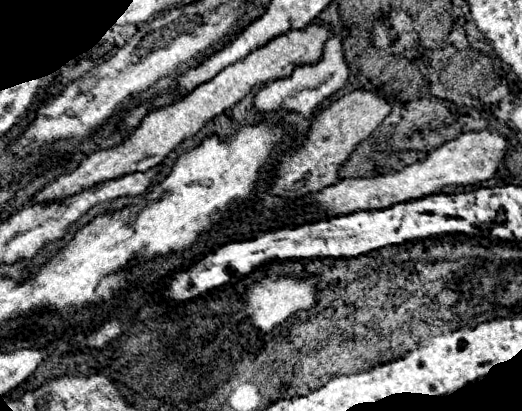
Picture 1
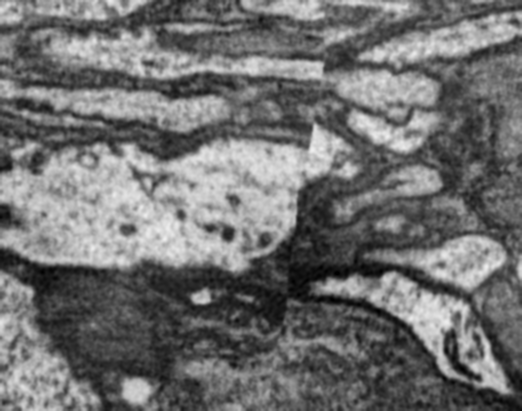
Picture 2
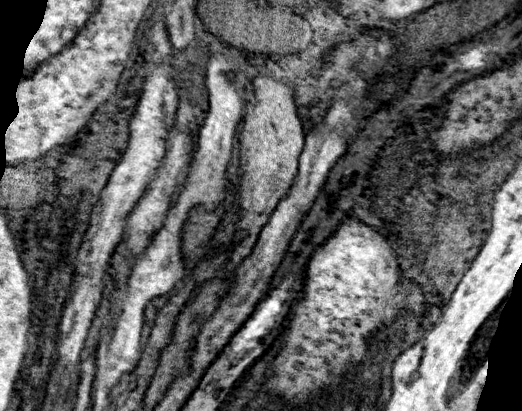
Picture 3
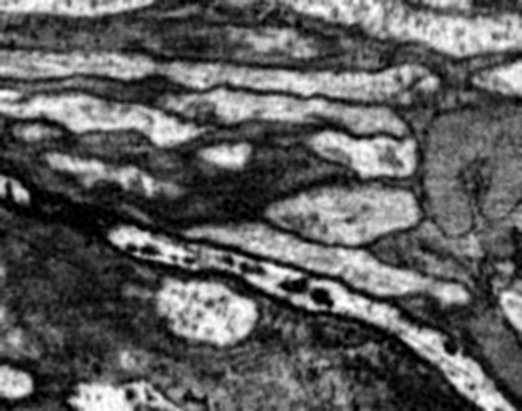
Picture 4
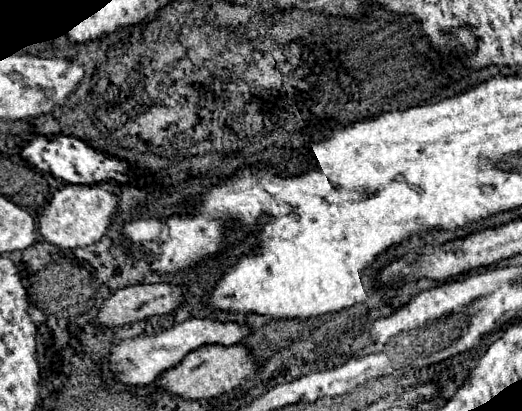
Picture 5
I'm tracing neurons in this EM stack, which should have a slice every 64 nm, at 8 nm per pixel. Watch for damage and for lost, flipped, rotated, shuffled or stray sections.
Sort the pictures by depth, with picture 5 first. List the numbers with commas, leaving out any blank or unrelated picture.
5, 2, 1, 4, 3

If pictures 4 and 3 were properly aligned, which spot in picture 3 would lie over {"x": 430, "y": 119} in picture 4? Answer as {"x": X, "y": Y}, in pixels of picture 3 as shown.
{"x": 198, "y": 20}

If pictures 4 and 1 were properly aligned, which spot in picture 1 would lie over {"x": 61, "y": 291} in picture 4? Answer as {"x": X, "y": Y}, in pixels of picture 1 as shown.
{"x": 150, "y": 389}

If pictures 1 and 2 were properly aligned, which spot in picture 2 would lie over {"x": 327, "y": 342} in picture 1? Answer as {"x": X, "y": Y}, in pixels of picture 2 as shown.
{"x": 238, "y": 398}

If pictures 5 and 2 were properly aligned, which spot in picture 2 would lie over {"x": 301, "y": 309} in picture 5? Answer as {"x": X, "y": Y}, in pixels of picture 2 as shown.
{"x": 301, "y": 149}

